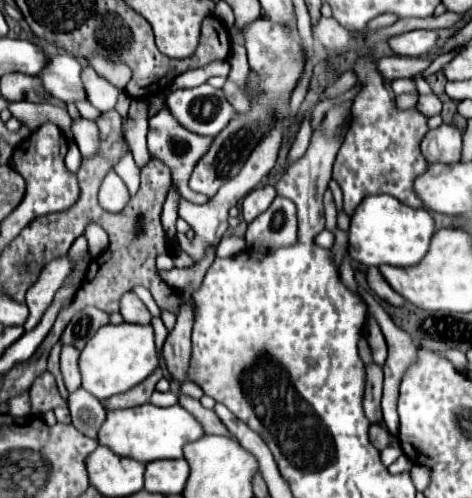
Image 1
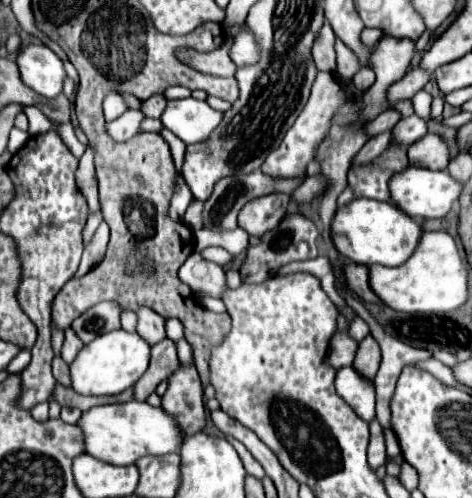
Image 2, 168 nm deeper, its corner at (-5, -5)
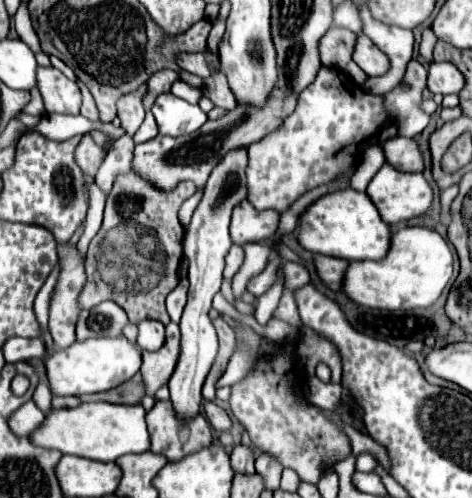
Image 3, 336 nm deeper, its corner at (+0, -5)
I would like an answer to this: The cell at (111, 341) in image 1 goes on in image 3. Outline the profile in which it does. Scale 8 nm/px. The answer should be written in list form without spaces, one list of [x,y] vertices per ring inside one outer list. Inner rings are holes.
[[[126,336],[118,338],[90,338],[84,342],[74,342],[64,350],[56,350],[54,356],[46,358],[48,384],[56,396],[80,396],[106,392],[130,380],[142,366],[140,348]]]

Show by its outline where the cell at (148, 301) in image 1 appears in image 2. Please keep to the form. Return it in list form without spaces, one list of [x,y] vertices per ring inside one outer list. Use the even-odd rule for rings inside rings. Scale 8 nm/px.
[[[167,320],[167,336],[171,338],[171,340],[181,340],[183,336],[185,336],[185,332],[183,332],[183,324],[179,322],[179,320]]]

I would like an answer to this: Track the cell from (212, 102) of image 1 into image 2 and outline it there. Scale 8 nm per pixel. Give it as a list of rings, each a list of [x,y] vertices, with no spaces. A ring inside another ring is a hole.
[[[185,98],[185,100],[169,100],[165,112],[161,114],[161,122],[169,128],[177,138],[185,144],[195,144],[209,136],[217,128],[221,120],[221,112],[213,110],[205,100]]]

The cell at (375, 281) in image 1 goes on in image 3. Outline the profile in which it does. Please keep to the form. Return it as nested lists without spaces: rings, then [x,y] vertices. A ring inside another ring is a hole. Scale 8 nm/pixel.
[[[316,256],[316,268],[318,268],[318,276],[326,282],[326,286],[330,290],[342,290],[342,282],[344,282],[344,274],[348,268],[348,260],[340,260],[340,258],[332,258],[332,256]]]

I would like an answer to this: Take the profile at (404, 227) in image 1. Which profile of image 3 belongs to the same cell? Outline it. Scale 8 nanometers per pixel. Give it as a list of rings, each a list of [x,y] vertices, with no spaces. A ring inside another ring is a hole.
[[[344,188],[334,194],[322,196],[322,200],[316,200],[300,218],[300,232],[298,232],[300,244],[314,252],[314,254],[326,254],[334,258],[344,260],[382,260],[386,252],[390,250],[392,230],[382,220],[380,212],[372,204],[366,192],[358,192],[354,188]]]

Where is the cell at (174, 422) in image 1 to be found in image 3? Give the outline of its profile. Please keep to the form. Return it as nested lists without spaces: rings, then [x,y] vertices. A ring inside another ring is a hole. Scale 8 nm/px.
[[[86,402],[76,408],[48,412],[46,420],[32,432],[30,438],[34,440],[34,444],[40,444],[44,448],[54,448],[62,454],[84,456],[100,462],[114,462],[124,454],[150,450],[146,410],[140,404],[124,406],[108,402]]]

